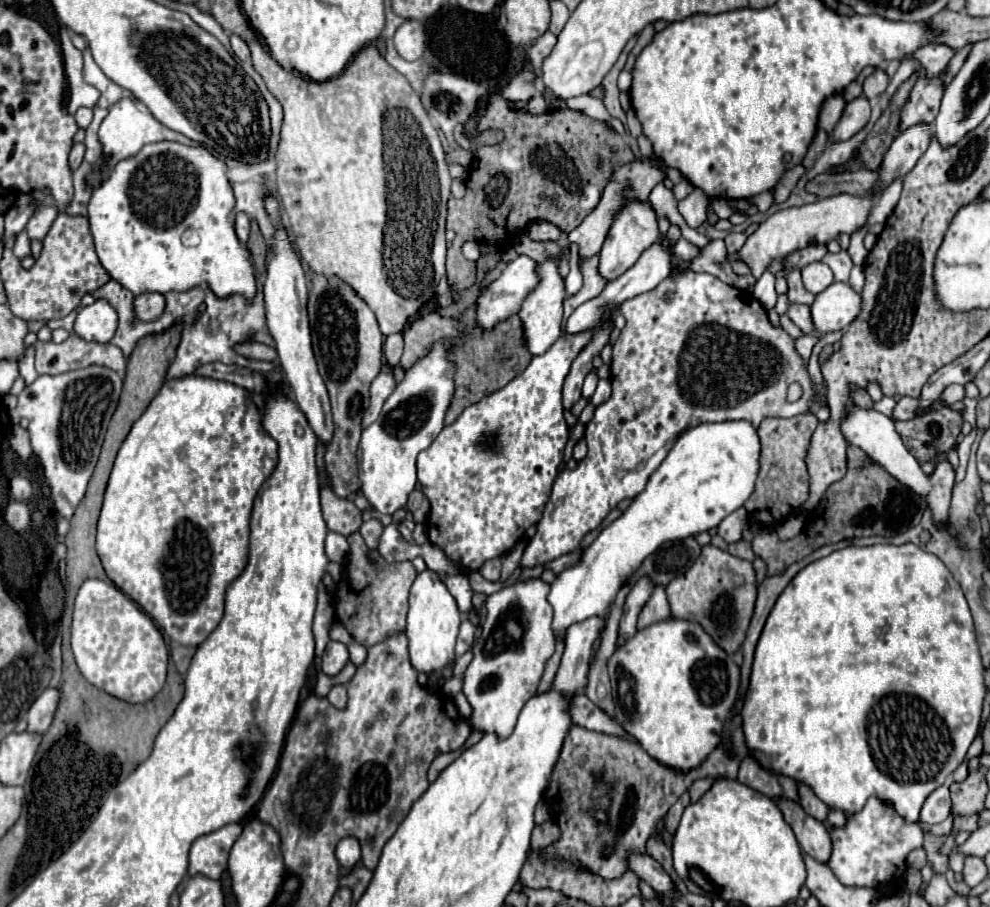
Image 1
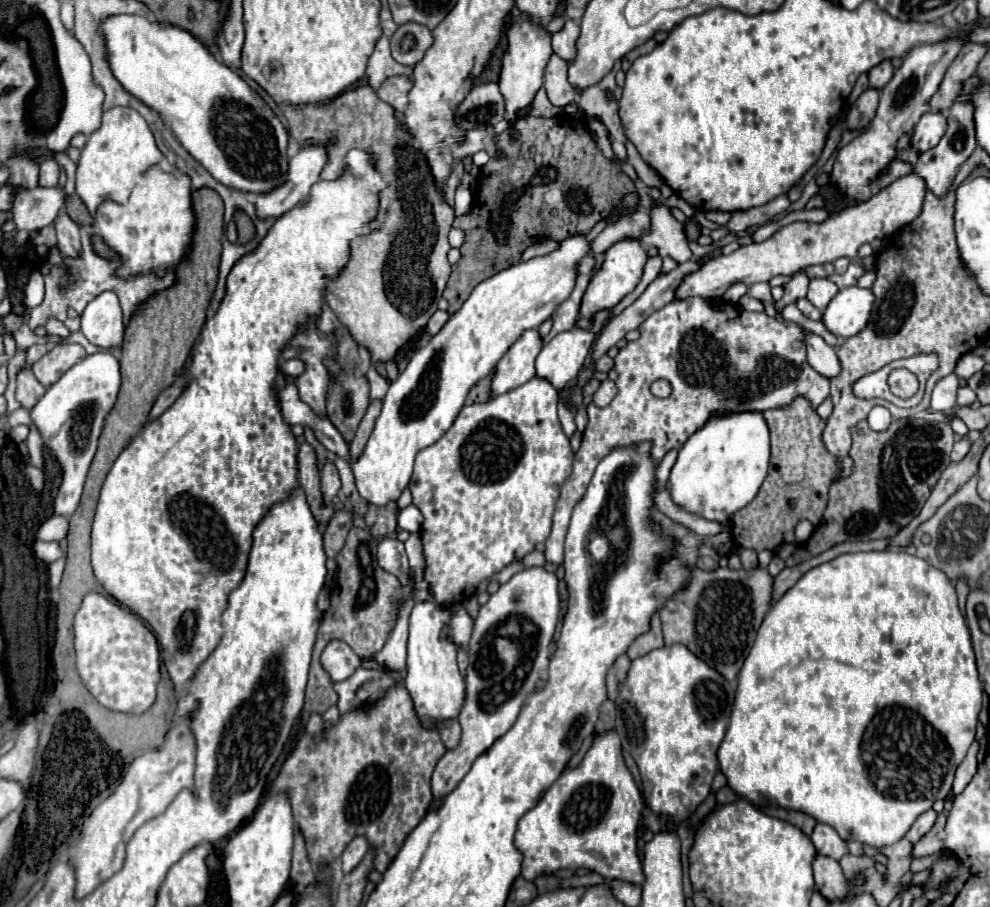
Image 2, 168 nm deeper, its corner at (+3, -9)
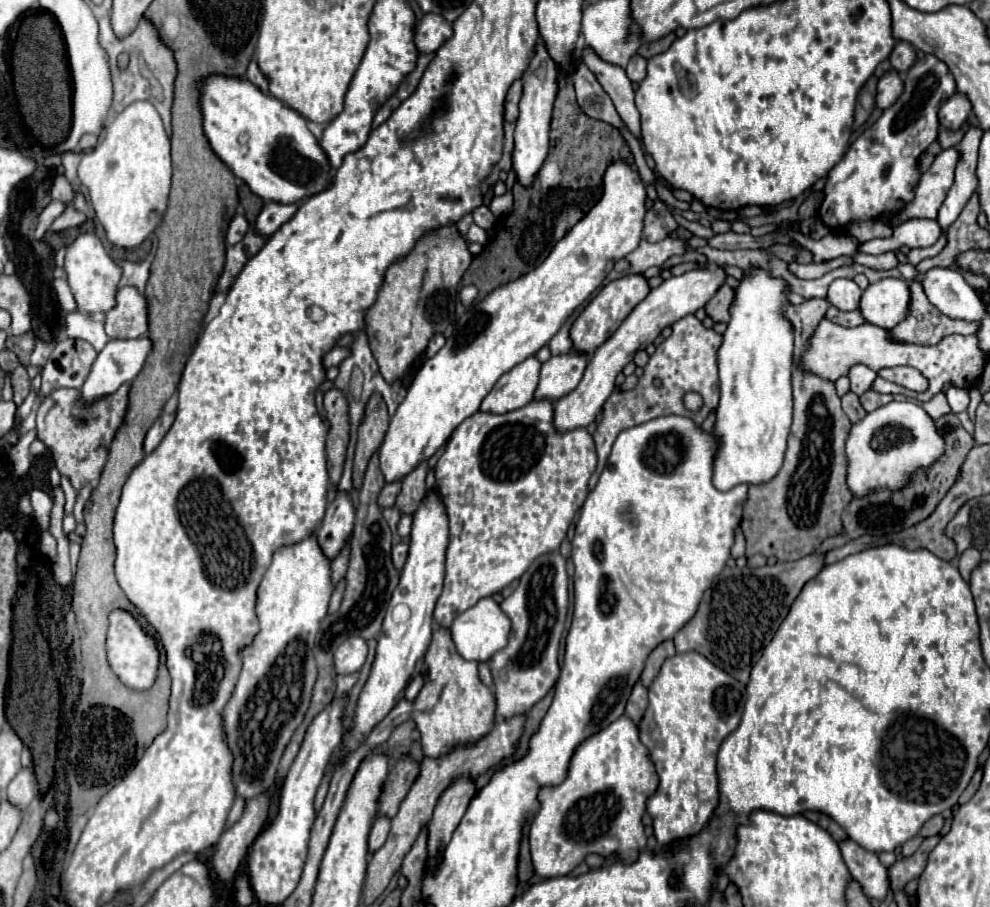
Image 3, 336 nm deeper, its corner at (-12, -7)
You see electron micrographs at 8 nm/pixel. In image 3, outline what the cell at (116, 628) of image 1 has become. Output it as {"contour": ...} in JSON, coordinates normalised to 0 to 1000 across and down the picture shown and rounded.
{"contour":[[[114,670],[110,675],[110,695],[108,695],[108,732],[112,741],[132,761],[144,763],[151,761],[153,754],[157,754],[159,736],[161,736],[161,714],[157,703],[140,688],[140,684],[122,670]]]}

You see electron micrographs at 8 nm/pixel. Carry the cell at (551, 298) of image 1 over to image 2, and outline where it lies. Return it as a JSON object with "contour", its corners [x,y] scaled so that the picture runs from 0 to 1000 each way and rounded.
{"contour":[[[533,364],[533,368],[527,368],[525,375],[521,375],[513,390],[503,399],[499,417],[497,417],[497,428],[495,437],[501,439],[513,430],[519,430],[533,421],[541,408],[539,408],[539,397],[541,390],[547,386],[549,377],[543,370],[543,364]]]}

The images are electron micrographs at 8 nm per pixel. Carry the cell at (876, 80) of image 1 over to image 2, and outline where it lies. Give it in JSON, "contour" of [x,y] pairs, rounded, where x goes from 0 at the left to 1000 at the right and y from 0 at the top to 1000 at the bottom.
{"contour":[[[893,66],[893,68],[889,68],[887,73],[883,73],[883,75],[877,79],[877,86],[879,86],[879,95],[889,99],[891,95],[895,95],[895,93],[899,90],[901,82],[903,82],[901,68],[899,68],[899,66]]]}

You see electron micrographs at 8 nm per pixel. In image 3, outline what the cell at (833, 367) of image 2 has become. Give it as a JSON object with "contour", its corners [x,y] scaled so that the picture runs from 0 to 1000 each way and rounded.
{"contour":[[[864,401],[864,406],[858,406],[858,421],[860,421],[860,432],[870,437],[872,432],[876,432],[880,428],[880,421],[884,419],[884,408],[872,404],[872,401]]]}

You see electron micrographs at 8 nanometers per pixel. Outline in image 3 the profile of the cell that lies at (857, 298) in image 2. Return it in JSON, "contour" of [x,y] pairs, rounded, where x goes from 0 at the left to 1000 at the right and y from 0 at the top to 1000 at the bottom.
{"contour":[[[892,307],[876,315],[876,320],[870,326],[868,342],[876,357],[900,364],[914,351],[916,335],[918,335],[916,311],[910,307]]]}

